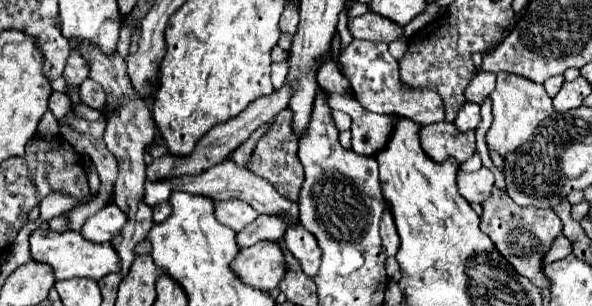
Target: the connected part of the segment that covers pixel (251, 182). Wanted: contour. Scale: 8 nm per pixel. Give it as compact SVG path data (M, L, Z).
M225 159L225 161L217 163L217 165L213 165L213 169L207 169L201 175L185 175L185 177L167 177L167 179L161 179L161 181L145 181L145 193L143 193L145 205L153 207L157 203L169 201L171 191L185 191L185 193L203 195L203 197L217 199L217 201L219 199L240 199L251 205L257 213L281 217L281 219L287 221L287 225L297 225L299 223L299 219L297 219L299 217L297 203L279 201L279 195L277 195L275 187L269 181L265 181L265 179L253 175L251 171L239 167L231 159Z

